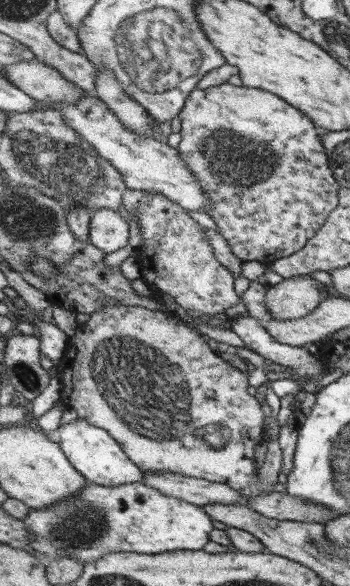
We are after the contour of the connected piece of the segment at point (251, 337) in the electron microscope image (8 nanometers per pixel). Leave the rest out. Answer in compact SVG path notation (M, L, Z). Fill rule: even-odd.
M236 315L230 322L231 330L239 334L246 342L246 348L262 357L281 364L288 371L299 376L323 375L324 364L318 356L304 347L295 347L278 342L268 330L265 322L252 315Z

